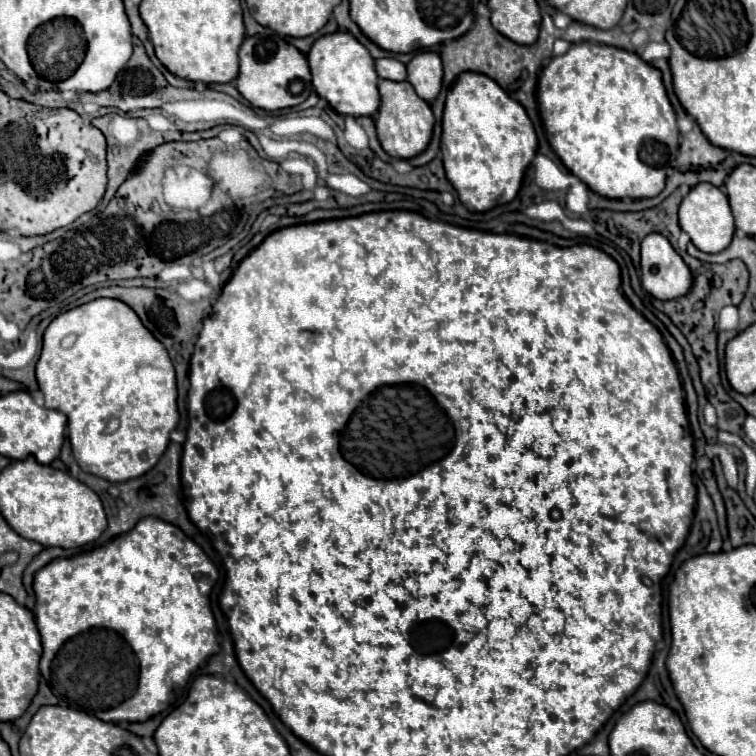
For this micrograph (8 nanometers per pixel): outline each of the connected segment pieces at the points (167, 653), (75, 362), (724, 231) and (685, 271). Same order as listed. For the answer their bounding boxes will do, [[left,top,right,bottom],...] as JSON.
[[34,517,229,721],[36,299,178,483],[678,183,734,253],[642,233,694,301]]

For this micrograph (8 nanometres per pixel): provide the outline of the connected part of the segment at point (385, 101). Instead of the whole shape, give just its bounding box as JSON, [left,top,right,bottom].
[376,81,434,159]

